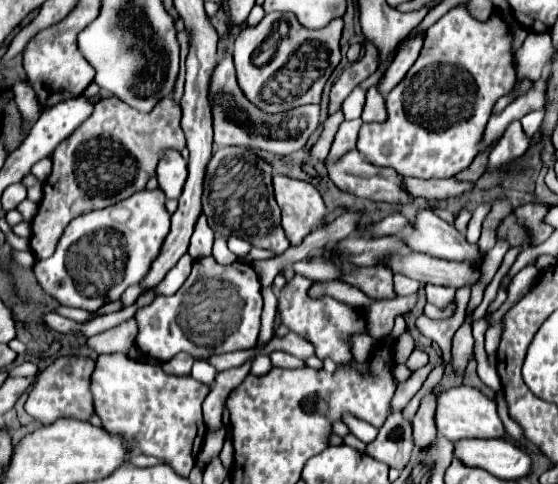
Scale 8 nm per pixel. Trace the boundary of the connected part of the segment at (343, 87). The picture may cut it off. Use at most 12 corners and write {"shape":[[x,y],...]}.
{"shape":[[364,42],[364,54],[350,64],[328,96],[328,114],[340,110],[346,96],[370,74],[380,58]]}

